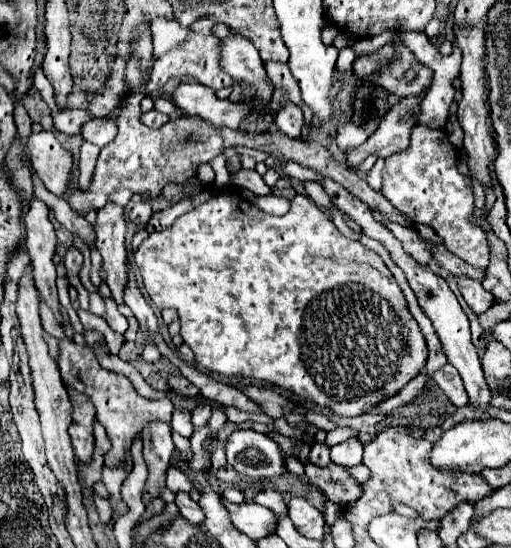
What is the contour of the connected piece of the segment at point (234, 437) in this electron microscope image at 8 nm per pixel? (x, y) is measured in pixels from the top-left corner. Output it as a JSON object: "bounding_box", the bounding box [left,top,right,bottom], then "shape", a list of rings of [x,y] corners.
{"bounding_box":[226,430,284,478],"shape":[[[236,430],[226,438],[228,464],[252,478],[272,478],[284,472],[284,456],[274,440],[254,430]]]}

